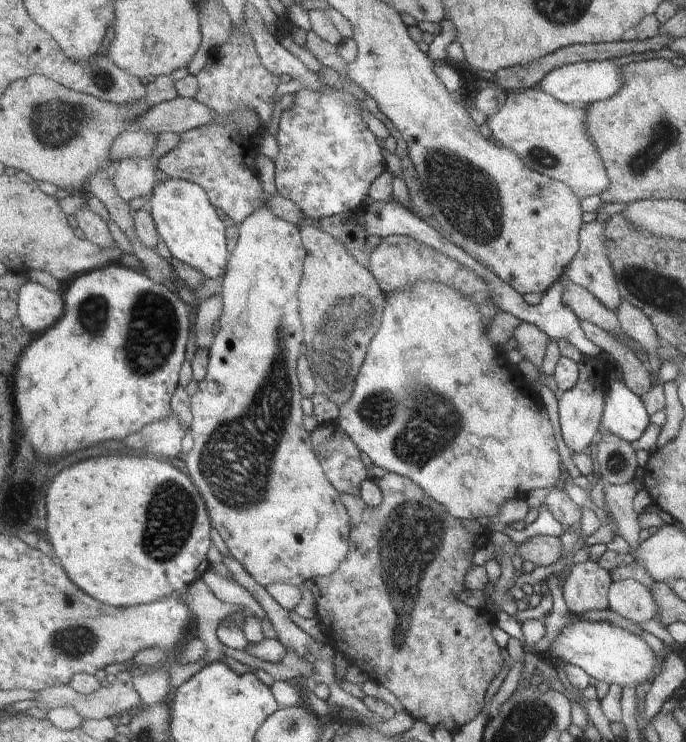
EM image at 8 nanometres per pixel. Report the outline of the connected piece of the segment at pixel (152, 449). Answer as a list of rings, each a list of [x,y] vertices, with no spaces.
[[[169,416],[164,421],[145,426],[141,432],[129,435],[121,442],[126,448],[146,452],[148,456],[175,458],[183,456],[181,442],[187,432],[183,431],[175,418]]]

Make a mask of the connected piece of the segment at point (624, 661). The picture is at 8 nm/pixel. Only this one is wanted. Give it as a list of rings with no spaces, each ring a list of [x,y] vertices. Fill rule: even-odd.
[[[572,616],[571,621],[572,623],[563,628],[562,633],[548,649],[557,661],[577,665],[596,680],[617,684],[624,689],[645,687],[651,678],[655,680],[659,676],[662,661],[659,662],[660,658],[657,658],[657,654],[643,637],[613,626],[604,620],[589,621]]]

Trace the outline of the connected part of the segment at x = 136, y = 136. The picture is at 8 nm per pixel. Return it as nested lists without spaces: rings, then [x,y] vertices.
[[[125,131],[121,133],[112,146],[113,162],[121,162],[132,158],[149,158],[157,136],[153,133]]]

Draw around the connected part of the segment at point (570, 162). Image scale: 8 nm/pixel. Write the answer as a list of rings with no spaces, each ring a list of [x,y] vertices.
[[[535,87],[508,92],[505,106],[496,115],[488,117],[486,123],[493,139],[514,150],[530,169],[564,182],[582,199],[593,194],[600,196],[612,184],[597,147],[587,136],[585,117],[586,106],[562,103]]]

